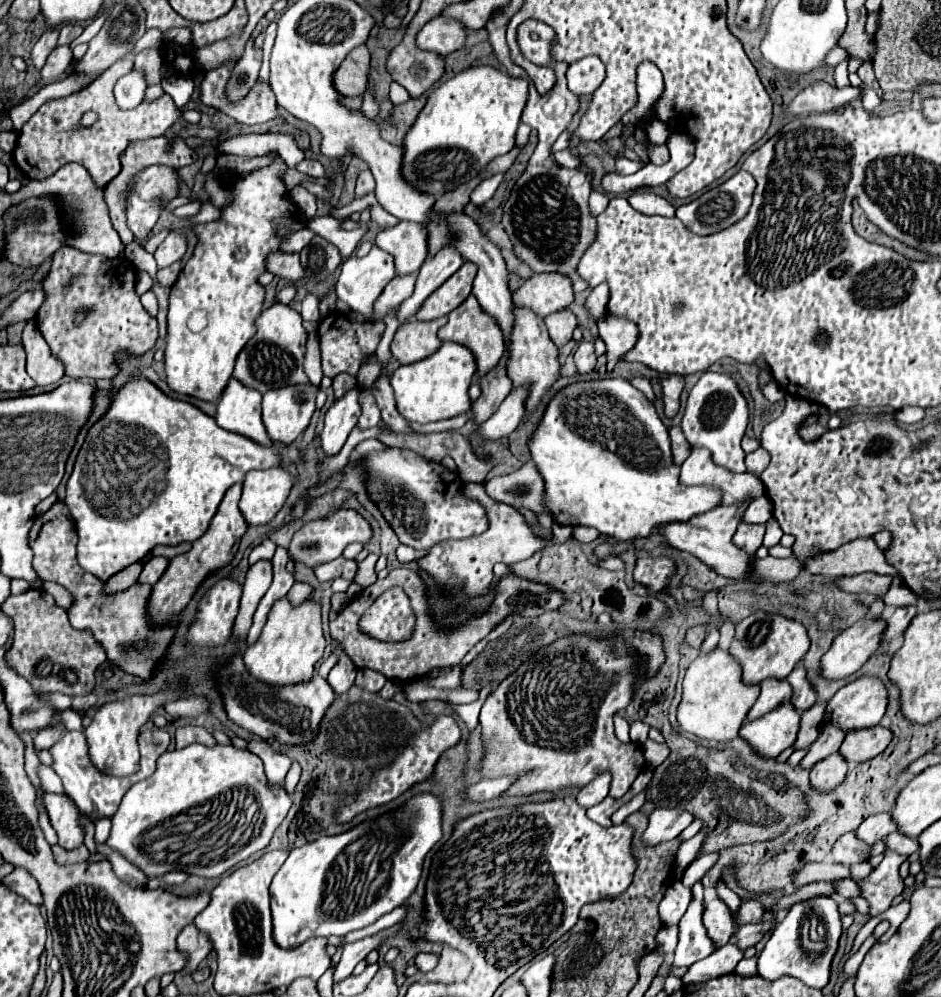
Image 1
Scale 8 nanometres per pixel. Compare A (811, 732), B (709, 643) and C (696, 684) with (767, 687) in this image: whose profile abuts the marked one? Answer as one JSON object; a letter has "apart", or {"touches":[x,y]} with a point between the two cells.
{"A":"apart","B":"apart","C":{"touches":[753,703]}}

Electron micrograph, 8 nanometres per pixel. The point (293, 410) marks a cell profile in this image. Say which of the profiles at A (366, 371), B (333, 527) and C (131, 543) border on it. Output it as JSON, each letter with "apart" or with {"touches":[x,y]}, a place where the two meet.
{"A":"apart","B":"apart","C":{"touches":[282,443]}}

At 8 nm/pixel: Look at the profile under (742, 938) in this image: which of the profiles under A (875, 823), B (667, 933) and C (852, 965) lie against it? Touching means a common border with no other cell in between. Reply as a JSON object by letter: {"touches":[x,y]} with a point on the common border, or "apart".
{"A":"apart","B":"apart","C":"apart"}

